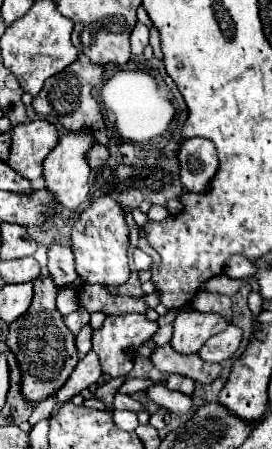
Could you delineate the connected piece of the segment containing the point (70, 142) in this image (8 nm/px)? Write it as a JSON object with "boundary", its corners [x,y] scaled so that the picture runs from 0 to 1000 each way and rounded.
{"boundary":[[[265,296],[265,301],[235,301],[221,305],[213,323],[169,345],[162,354],[162,403],[169,403],[169,421],[184,430],[199,430],[206,448],[250,465],[250,470],[279,470],[324,439],[324,390],[331,390],[331,372],[309,354],[316,336],[338,323],[338,301],[331,296]]]}

